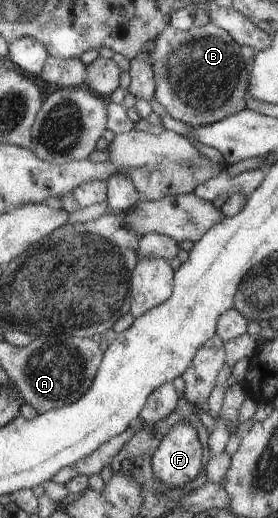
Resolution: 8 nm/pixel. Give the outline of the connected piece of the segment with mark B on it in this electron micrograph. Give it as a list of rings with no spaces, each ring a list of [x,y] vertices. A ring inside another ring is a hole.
[[[211,21],[200,27],[193,25],[190,31],[180,31],[169,24],[146,58],[156,72],[155,86],[160,92],[156,101],[174,120],[196,129],[227,119],[247,107],[250,61],[242,57],[239,42]]]

